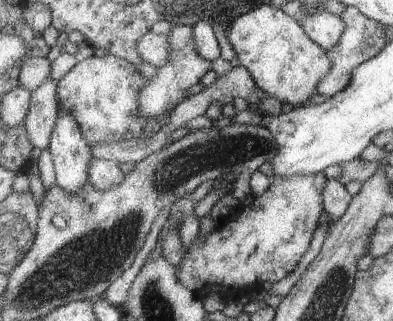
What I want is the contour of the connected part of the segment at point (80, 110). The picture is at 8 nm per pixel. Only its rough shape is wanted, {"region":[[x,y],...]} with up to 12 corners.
{"region":[[110,54],[58,81],[60,109],[90,146],[151,138],[139,116],[149,79]]}

